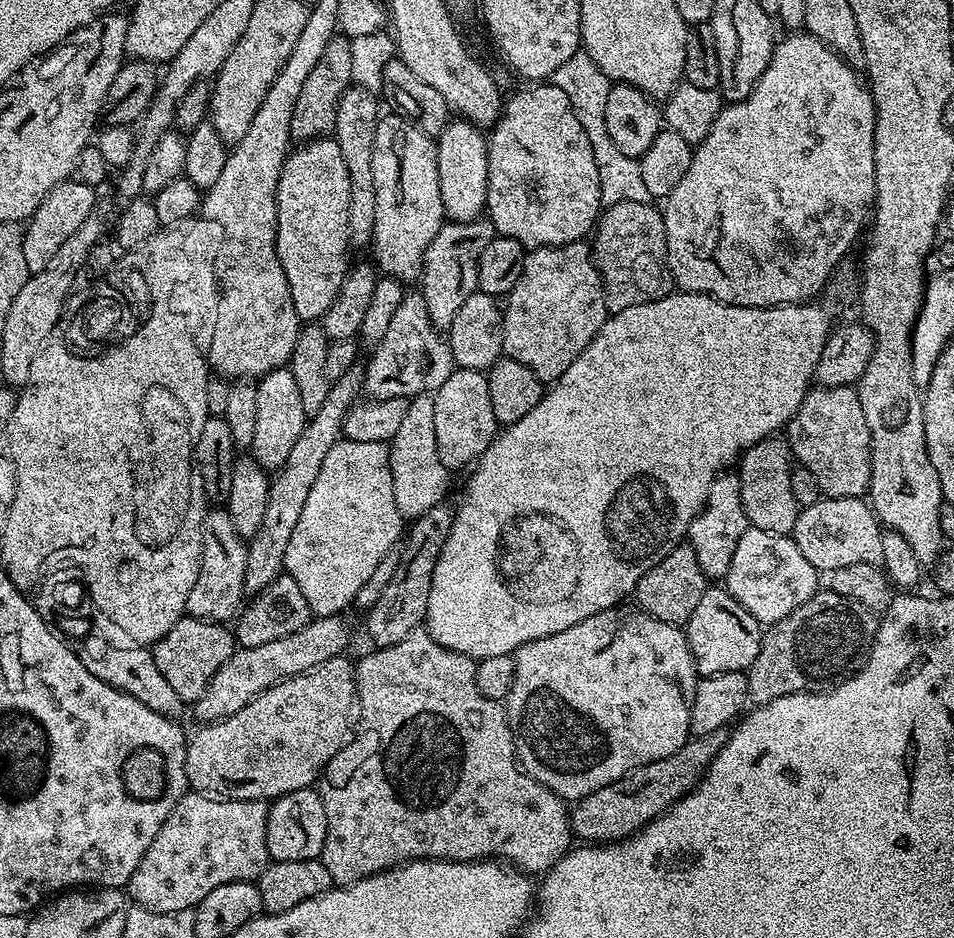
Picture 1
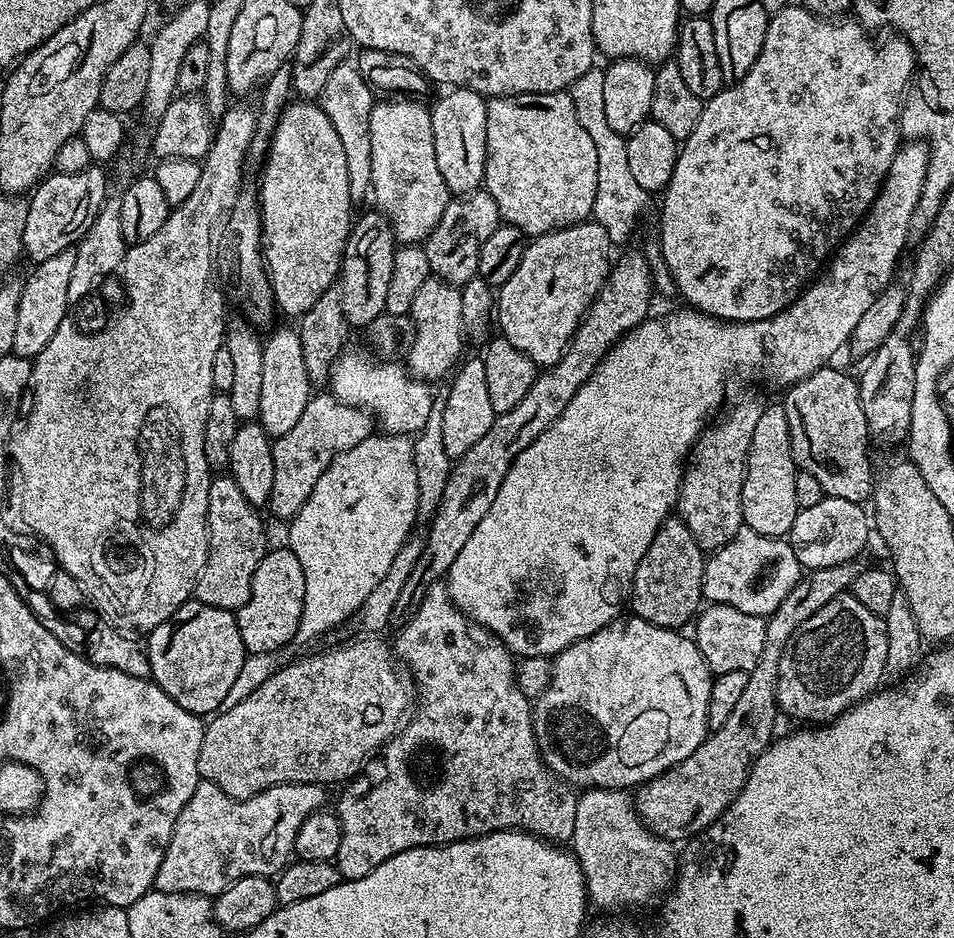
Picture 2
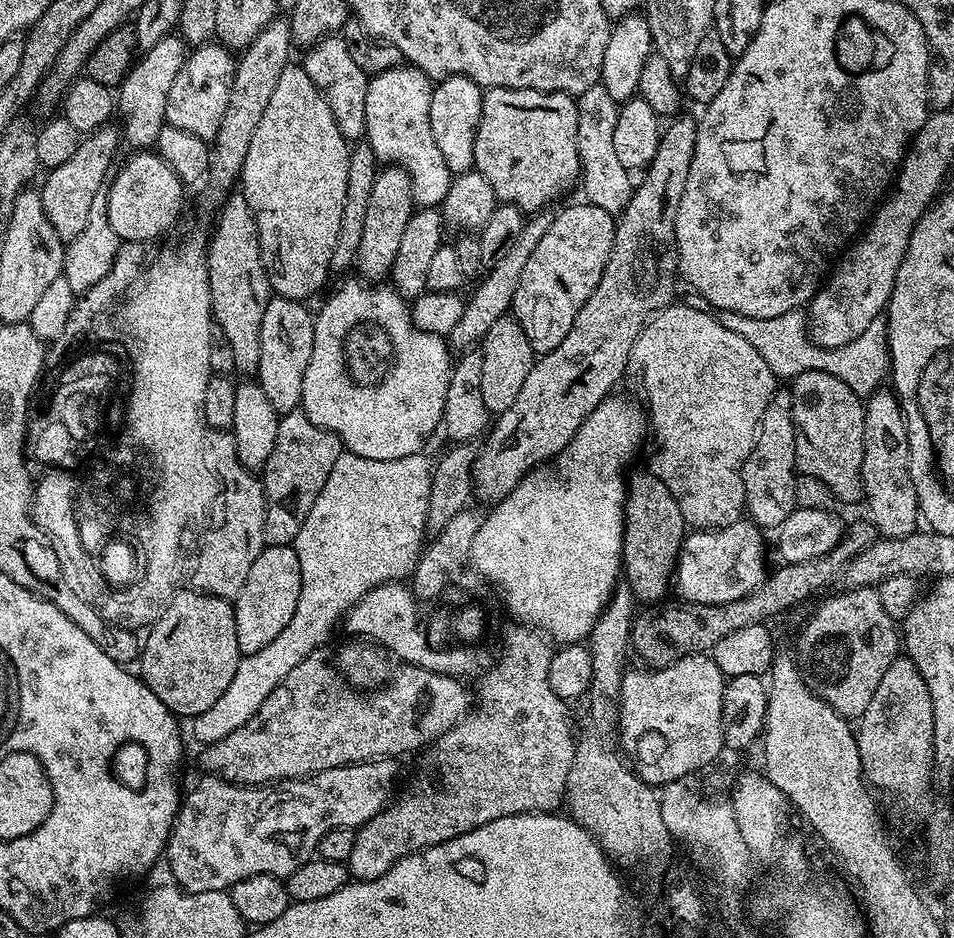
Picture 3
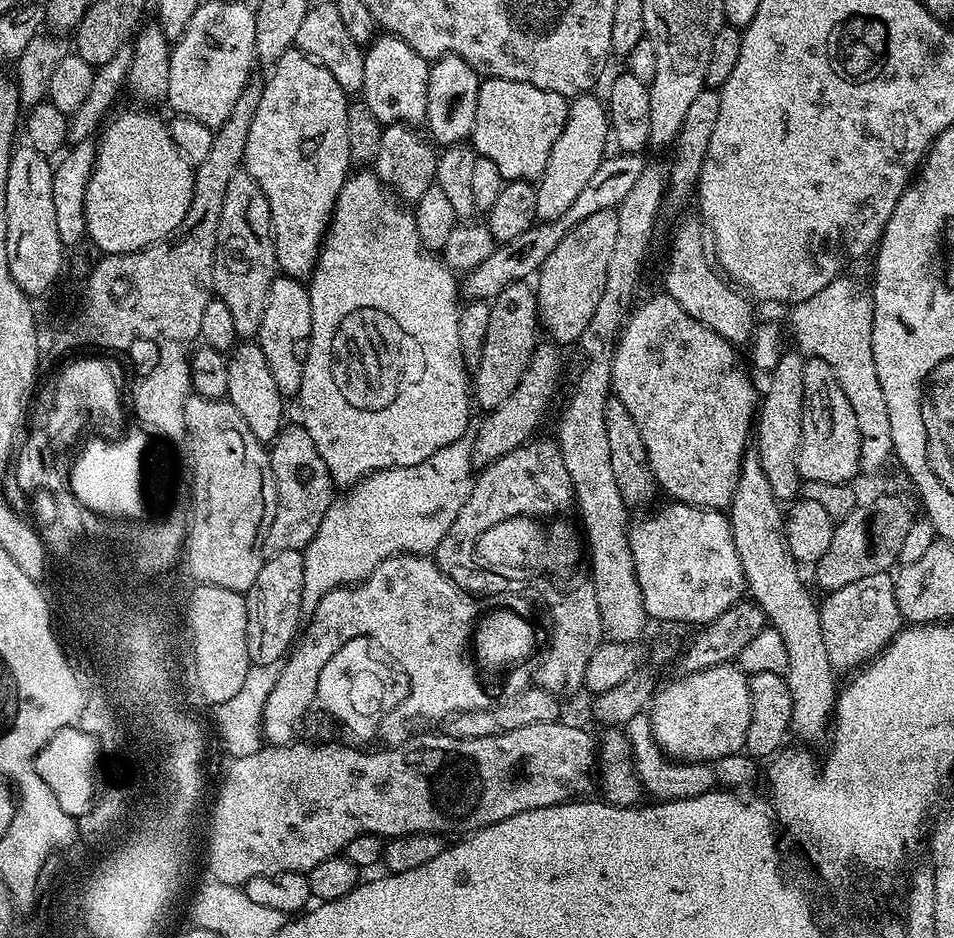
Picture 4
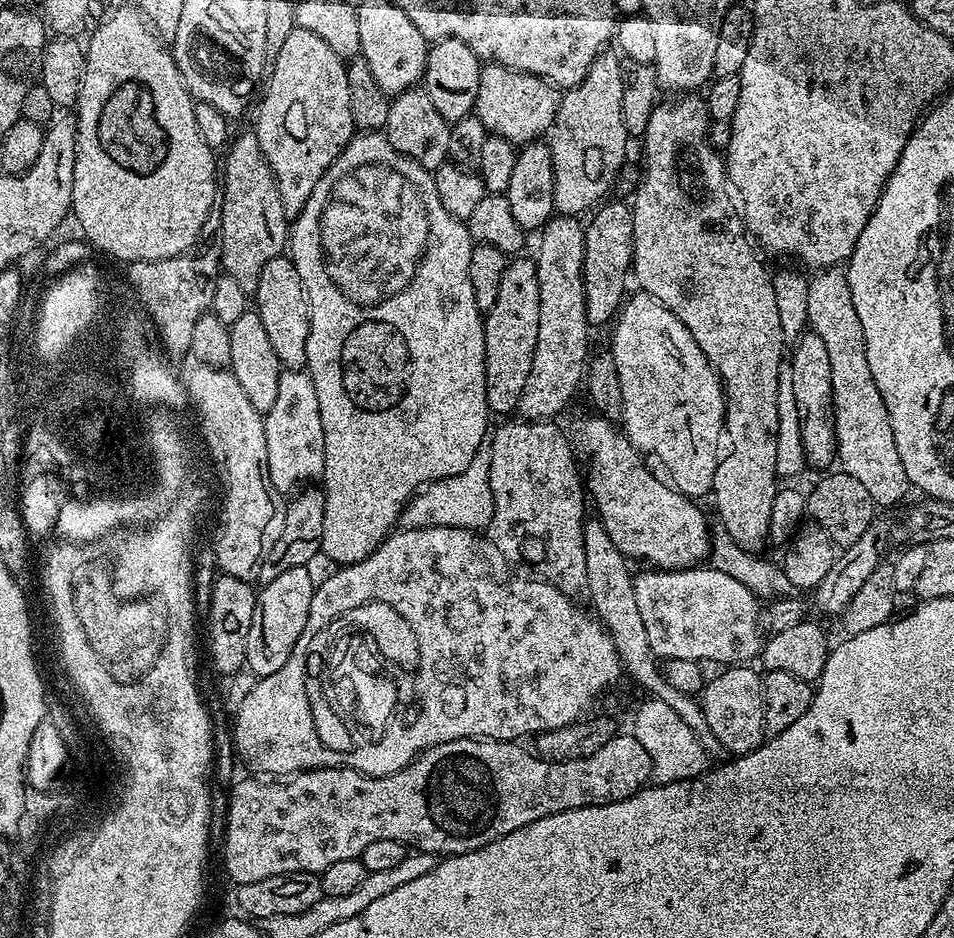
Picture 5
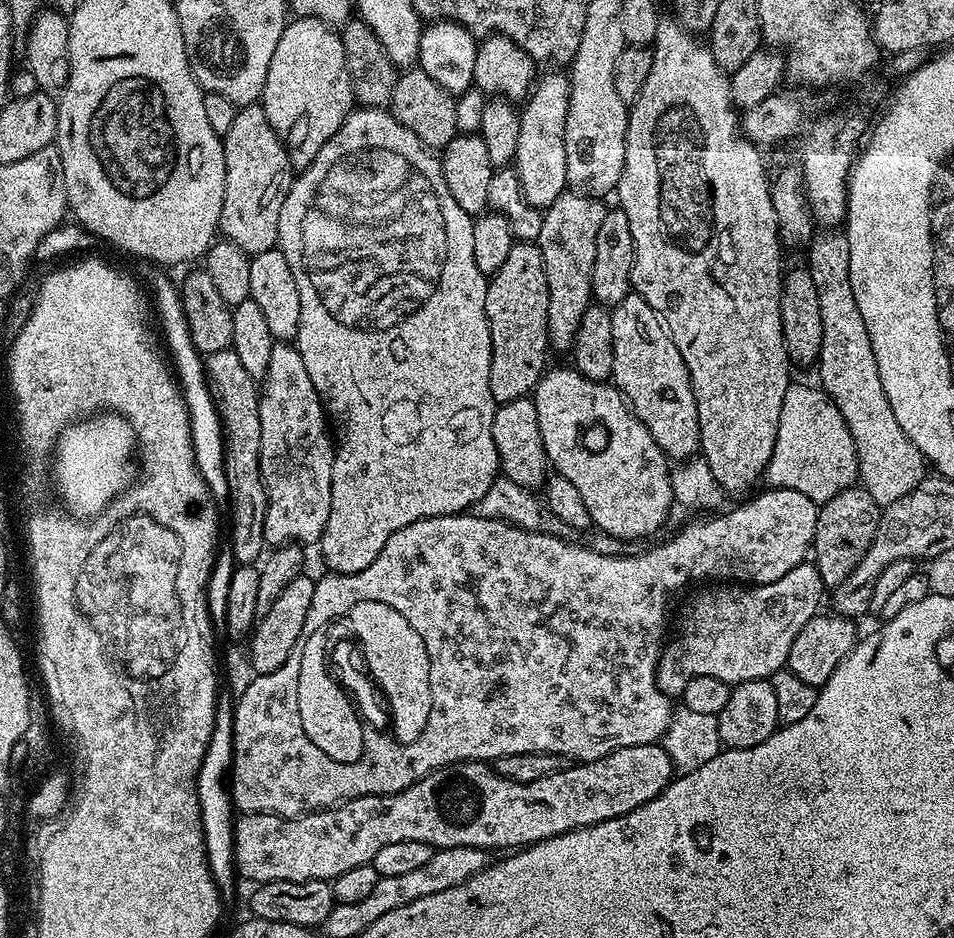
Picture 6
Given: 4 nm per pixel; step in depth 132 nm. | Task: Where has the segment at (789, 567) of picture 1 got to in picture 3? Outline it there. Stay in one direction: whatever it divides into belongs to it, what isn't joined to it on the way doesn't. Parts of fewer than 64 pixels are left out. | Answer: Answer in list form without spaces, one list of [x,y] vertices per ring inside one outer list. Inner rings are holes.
[[[747,518],[730,526],[689,531],[676,559],[674,588],[680,591],[679,599],[690,604],[717,604],[750,594],[766,578],[764,540],[760,536],[761,529]]]

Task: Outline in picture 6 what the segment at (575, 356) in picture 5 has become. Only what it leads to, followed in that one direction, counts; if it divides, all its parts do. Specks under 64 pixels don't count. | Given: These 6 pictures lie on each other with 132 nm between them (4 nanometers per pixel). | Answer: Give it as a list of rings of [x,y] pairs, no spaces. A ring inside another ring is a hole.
[[[566,190],[558,197],[552,205],[543,209],[544,217],[542,218],[542,234],[539,238],[540,253],[542,254],[542,262],[546,270],[546,286],[550,294],[550,306],[548,307],[548,342],[553,353],[564,352],[567,353],[571,349],[574,342],[574,334],[578,334],[578,322],[582,322],[582,314],[586,314],[588,305],[593,303],[592,298],[592,275],[594,274],[594,253],[598,247],[598,226],[602,226],[602,218],[606,211],[605,205],[600,205],[601,201],[595,196],[584,195],[581,192]]]

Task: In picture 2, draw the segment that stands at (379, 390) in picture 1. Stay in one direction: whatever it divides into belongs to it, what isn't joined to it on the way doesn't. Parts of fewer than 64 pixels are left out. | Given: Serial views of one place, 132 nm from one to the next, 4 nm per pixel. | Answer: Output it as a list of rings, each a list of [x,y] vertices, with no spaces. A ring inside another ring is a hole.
[[[429,276],[426,282],[422,282],[418,294],[414,294],[410,317],[411,327],[414,330],[416,328],[416,333],[414,331],[411,333],[410,343],[407,345],[406,367],[408,371],[418,380],[443,381],[443,376],[447,377],[457,367],[461,359],[460,339],[466,335],[460,288],[455,284],[446,283],[439,276]]]

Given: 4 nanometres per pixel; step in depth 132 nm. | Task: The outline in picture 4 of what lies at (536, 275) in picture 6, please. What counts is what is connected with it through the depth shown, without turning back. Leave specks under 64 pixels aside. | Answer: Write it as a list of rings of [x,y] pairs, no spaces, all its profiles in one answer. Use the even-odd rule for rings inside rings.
[[[531,283],[506,286],[491,301],[491,305],[490,322],[486,322],[486,338],[482,342],[482,358],[474,365],[474,375],[470,380],[475,407],[484,408],[483,410],[502,406],[502,402],[506,402],[506,398],[514,394],[538,343],[536,290]]]

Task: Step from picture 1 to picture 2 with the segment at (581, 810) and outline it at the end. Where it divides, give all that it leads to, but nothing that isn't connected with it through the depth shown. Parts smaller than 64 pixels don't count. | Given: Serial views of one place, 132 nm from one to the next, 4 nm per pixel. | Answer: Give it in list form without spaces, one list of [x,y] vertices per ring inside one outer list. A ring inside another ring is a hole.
[[[847,560],[838,566],[811,569],[807,574],[801,575],[794,590],[790,590],[790,594],[786,594],[786,598],[782,598],[782,606],[778,606],[778,610],[774,610],[772,615],[767,617],[766,642],[762,650],[762,658],[758,658],[754,670],[748,673],[746,690],[742,690],[742,698],[738,698],[738,706],[734,706],[734,710],[730,710],[730,718],[726,718],[726,722],[721,728],[715,729],[709,734],[702,742],[702,746],[698,746],[698,750],[694,750],[694,754],[690,754],[690,758],[678,762],[673,768],[666,769],[661,776],[655,776],[653,780],[648,780],[635,789],[636,813],[639,814],[640,821],[651,832],[669,842],[677,842],[676,840],[687,842],[702,830],[709,828],[714,821],[721,819],[727,813],[724,811],[731,804],[733,807],[734,801],[739,797],[744,783],[748,780],[752,763],[767,750],[768,745],[774,739],[772,731],[776,728],[776,711],[778,711],[776,683],[780,677],[780,666],[789,640],[800,629],[802,622],[806,622],[806,618],[813,616],[818,609],[826,606],[826,602],[830,602],[834,597],[845,595],[851,589],[854,578],[858,578],[861,570],[861,565],[856,560]]]

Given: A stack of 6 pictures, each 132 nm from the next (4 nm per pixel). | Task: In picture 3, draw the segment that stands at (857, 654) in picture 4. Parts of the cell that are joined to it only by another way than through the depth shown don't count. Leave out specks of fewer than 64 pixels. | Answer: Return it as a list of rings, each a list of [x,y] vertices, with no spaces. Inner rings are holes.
[[[875,587],[850,588],[830,597],[809,618],[794,647],[794,656],[818,698],[826,701],[839,716],[858,718],[870,706],[870,698],[874,698],[882,674],[896,661],[901,644],[897,621],[882,610],[879,591]]]

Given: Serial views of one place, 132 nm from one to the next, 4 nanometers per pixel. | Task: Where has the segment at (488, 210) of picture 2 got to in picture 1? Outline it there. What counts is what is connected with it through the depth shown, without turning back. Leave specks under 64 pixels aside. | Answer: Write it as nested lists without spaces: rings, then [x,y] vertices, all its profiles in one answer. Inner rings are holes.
[[[487,218],[470,222],[458,222],[457,220],[445,222],[438,230],[438,234],[434,234],[434,242],[430,242],[424,255],[422,269],[422,281],[424,280],[422,291],[426,298],[426,310],[430,314],[433,328],[437,330],[451,328],[454,314],[458,314],[462,302],[466,302],[466,298],[470,298],[470,294],[477,291],[476,260],[496,235],[498,235],[496,228]]]

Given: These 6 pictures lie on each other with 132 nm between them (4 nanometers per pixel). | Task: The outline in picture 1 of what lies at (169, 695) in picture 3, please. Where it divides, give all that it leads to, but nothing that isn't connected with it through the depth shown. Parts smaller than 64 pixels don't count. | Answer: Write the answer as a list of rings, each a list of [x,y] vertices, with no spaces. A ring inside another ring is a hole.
[[[185,615],[162,639],[151,645],[150,651],[154,662],[158,662],[158,670],[162,670],[162,678],[170,682],[178,698],[185,702],[195,702],[206,690],[210,678],[218,674],[220,667],[236,651],[238,645],[233,633],[224,628],[227,627],[215,620],[199,620]]]

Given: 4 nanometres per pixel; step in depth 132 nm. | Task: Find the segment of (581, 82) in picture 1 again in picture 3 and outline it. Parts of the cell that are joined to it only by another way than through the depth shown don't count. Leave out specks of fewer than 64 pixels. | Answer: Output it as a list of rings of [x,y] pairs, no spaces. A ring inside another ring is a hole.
[[[598,83],[577,97],[576,109],[578,110],[578,152],[581,165],[581,189],[584,188],[583,196],[587,203],[598,206],[599,209],[617,215],[626,206],[626,202],[632,197],[634,180],[631,180],[631,171],[622,166],[622,162],[614,153],[614,131],[619,112],[619,103],[606,91],[604,84]]]

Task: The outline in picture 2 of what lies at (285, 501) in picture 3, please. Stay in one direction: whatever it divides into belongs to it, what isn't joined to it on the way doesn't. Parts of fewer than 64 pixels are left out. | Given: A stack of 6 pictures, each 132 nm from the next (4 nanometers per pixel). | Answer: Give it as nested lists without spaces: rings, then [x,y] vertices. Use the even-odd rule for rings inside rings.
[[[331,394],[313,395],[306,402],[306,410],[302,410],[302,418],[298,418],[294,430],[286,430],[286,434],[275,437],[272,446],[274,490],[270,490],[267,511],[272,511],[283,522],[292,521],[298,510],[306,506],[306,498],[310,498],[333,456],[358,446],[358,442],[367,440],[373,432],[373,417],[364,409],[352,408]]]

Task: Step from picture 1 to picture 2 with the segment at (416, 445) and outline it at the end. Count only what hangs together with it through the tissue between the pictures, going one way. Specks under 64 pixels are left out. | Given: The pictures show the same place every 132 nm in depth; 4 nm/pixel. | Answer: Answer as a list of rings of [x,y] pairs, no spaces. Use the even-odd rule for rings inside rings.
[[[344,350],[337,357],[330,377],[330,392],[337,400],[352,408],[362,408],[374,417],[385,433],[408,436],[422,431],[430,414],[433,389],[425,381],[416,379],[407,367],[400,368],[396,362],[379,364],[360,352]]]

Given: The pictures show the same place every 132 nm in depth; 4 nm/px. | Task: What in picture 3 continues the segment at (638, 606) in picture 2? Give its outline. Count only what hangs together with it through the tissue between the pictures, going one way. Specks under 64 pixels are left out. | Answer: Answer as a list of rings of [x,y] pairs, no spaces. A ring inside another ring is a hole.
[[[651,470],[634,472],[626,480],[622,576],[633,597],[652,606],[663,601],[668,588],[670,592],[673,587],[676,559],[680,556],[680,547],[684,545],[686,525],[682,510],[678,502],[674,502],[674,494],[670,494],[666,482],[658,479]]]

